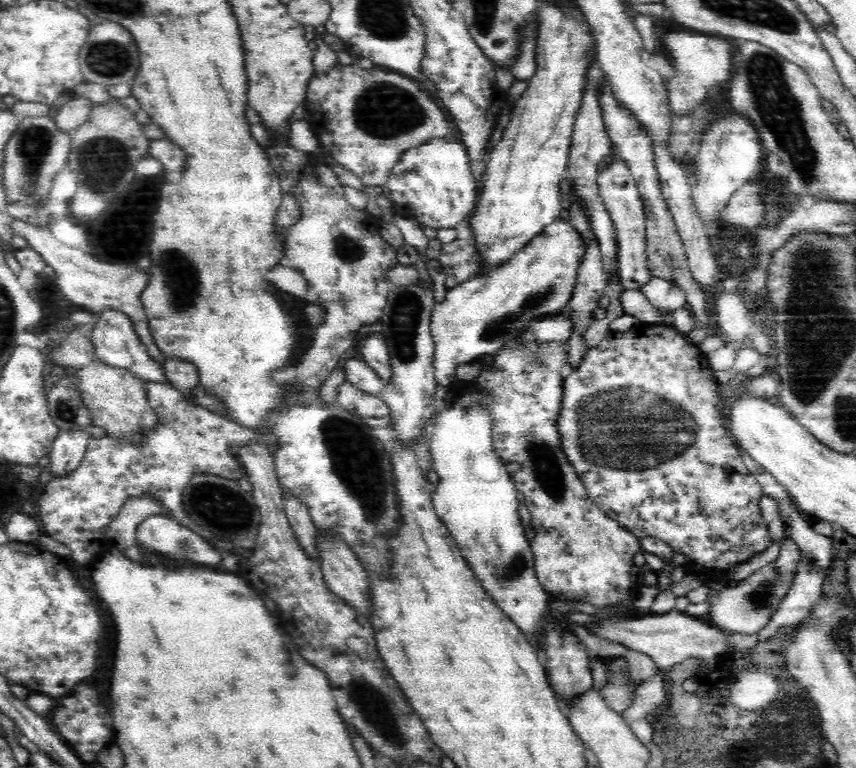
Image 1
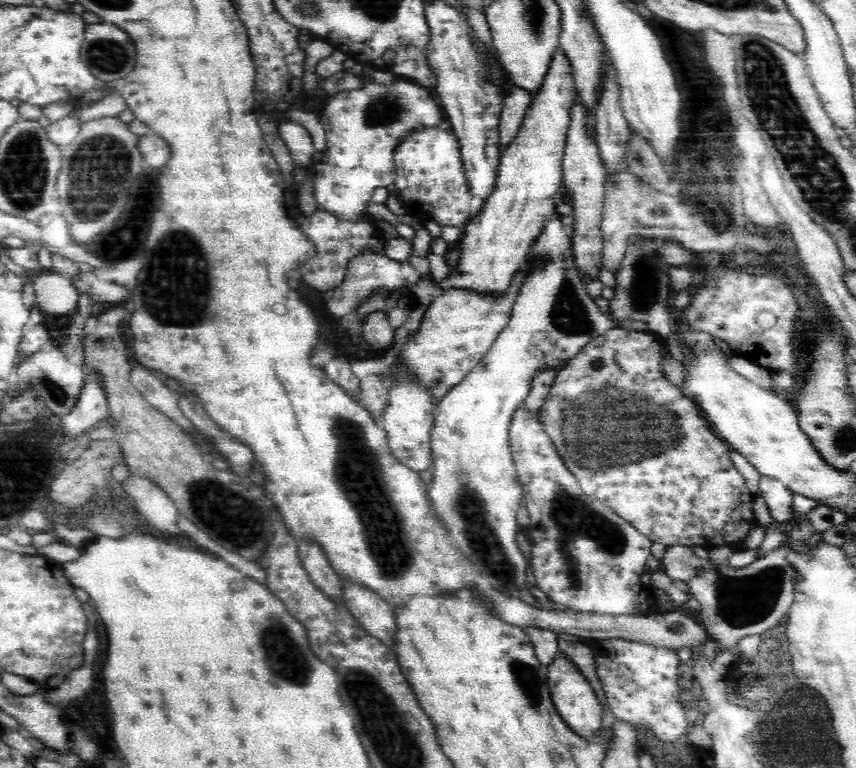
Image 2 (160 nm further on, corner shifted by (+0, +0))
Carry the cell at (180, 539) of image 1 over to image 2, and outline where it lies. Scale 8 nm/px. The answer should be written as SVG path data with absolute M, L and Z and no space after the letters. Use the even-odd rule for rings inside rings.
M132 475L121 484L128 497L136 503L144 520L148 520L154 530L164 532L168 536L184 536L178 528L178 510L161 491L160 486L154 486L152 481Z

